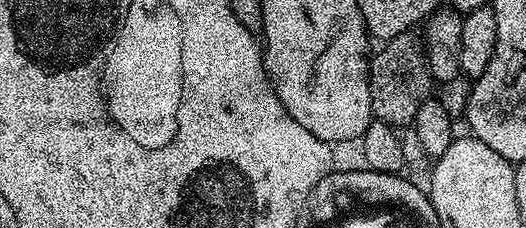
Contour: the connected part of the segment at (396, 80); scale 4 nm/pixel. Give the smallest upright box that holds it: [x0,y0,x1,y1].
[370,30,432,130]

